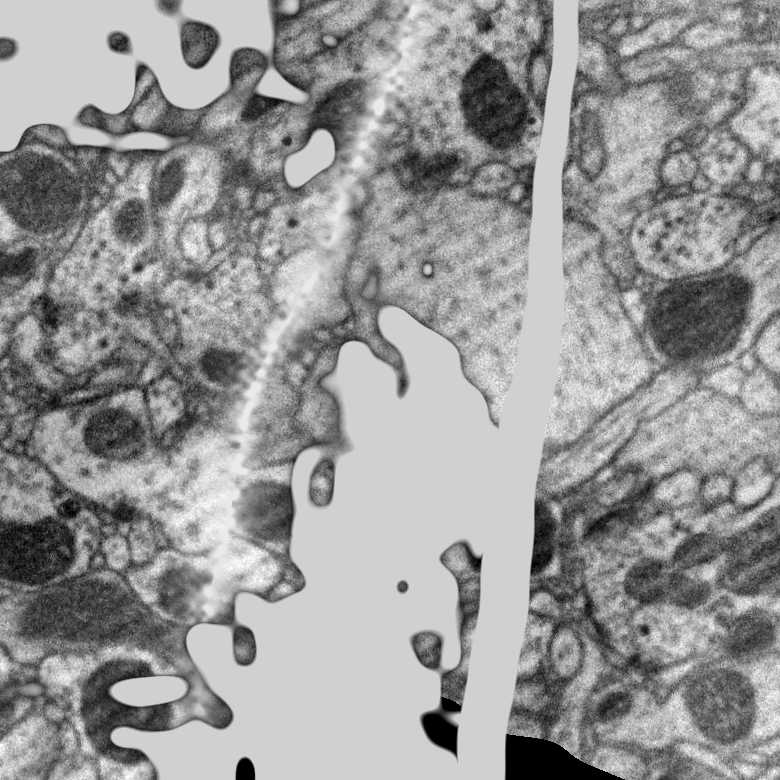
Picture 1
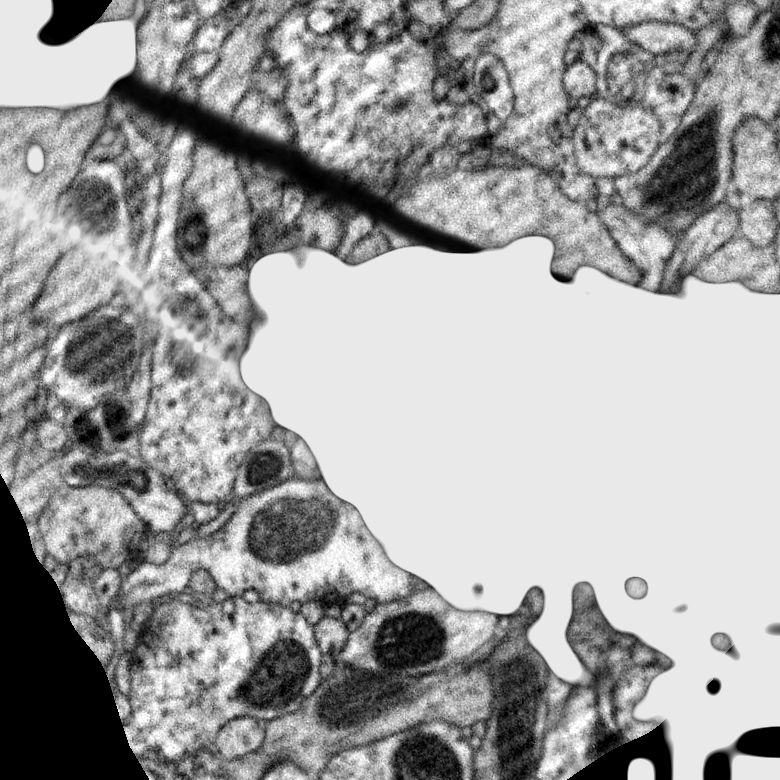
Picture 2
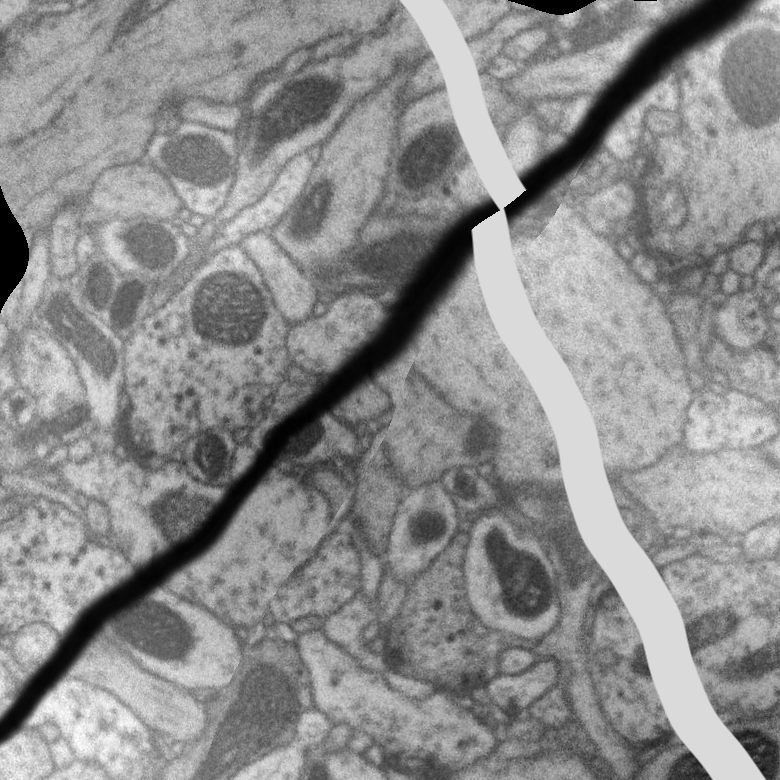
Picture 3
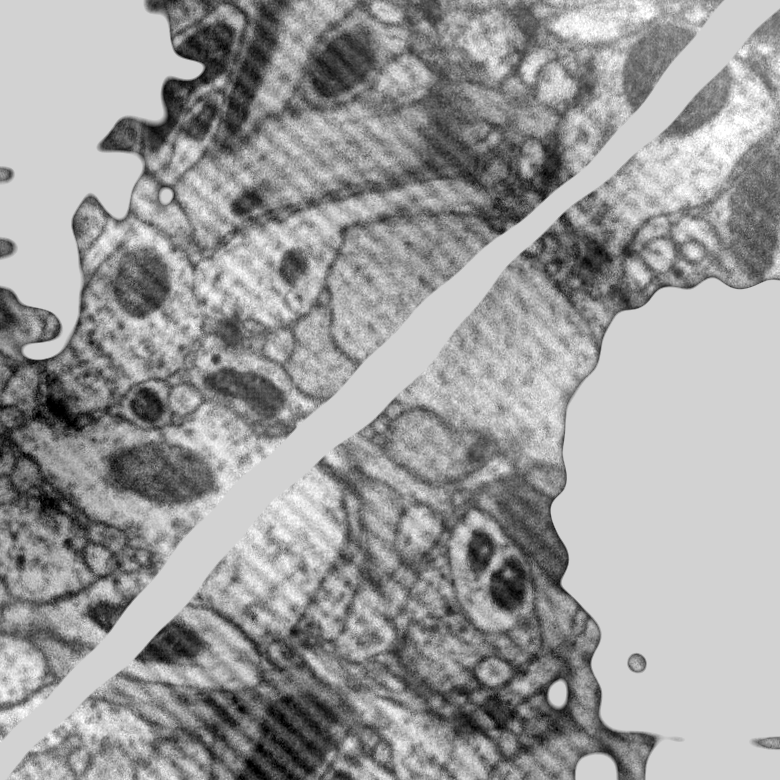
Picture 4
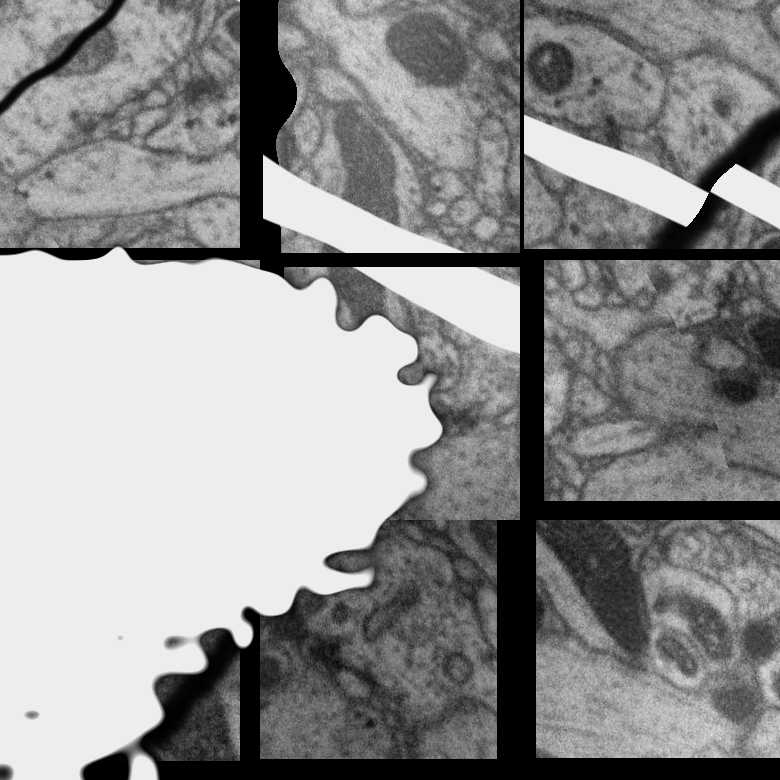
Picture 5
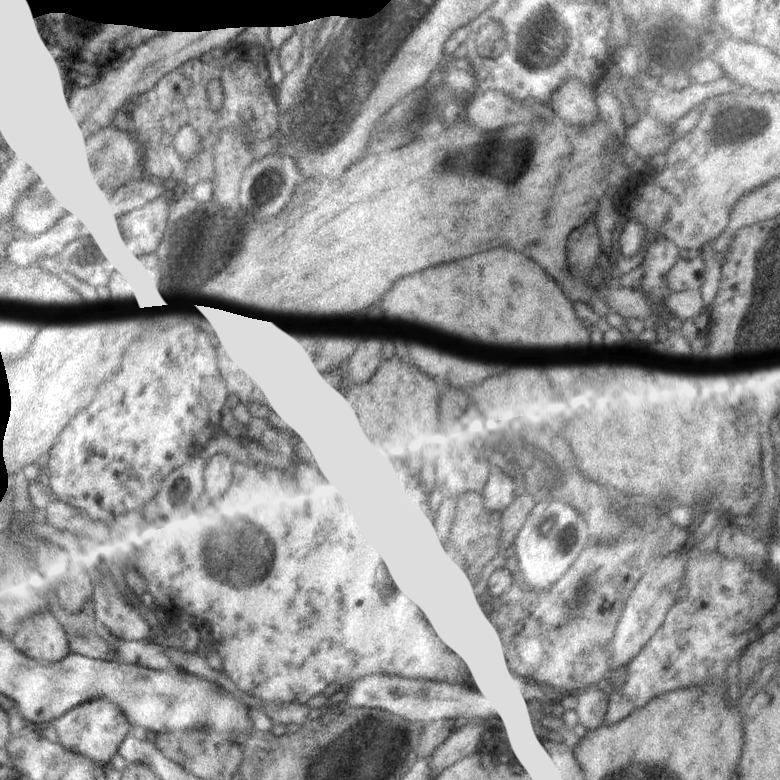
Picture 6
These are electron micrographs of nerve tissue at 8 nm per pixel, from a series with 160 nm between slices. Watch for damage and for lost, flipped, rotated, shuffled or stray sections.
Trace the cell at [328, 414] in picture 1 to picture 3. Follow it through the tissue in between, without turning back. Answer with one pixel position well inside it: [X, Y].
[422, 435]

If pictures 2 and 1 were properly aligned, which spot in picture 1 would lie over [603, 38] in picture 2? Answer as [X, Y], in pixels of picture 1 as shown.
[725, 148]

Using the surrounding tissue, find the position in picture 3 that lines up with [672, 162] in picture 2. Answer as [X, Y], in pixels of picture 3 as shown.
[779, 378]

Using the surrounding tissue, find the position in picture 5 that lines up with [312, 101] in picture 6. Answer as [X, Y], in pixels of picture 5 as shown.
[607, 560]

